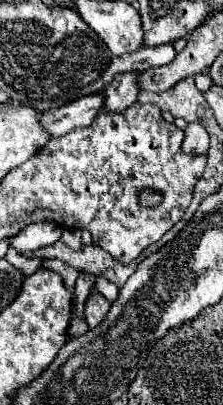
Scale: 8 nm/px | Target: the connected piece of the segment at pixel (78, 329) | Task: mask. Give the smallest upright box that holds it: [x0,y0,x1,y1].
[69,316,89,338]

